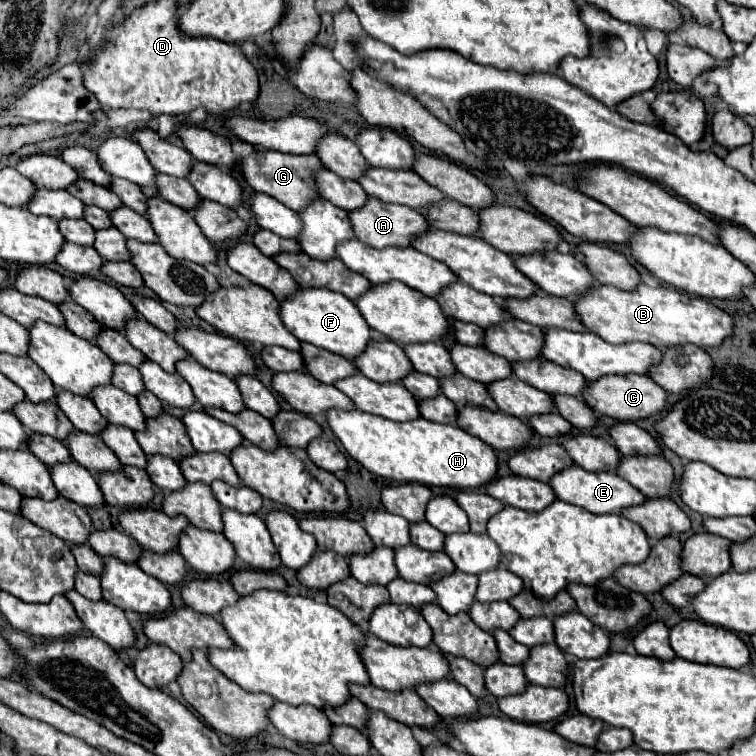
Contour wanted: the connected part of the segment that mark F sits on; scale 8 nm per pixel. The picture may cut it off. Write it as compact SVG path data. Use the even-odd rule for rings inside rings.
M299 288L289 298L279 302L279 316L285 328L313 346L325 348L343 358L359 356L369 342L369 326L363 322L357 306L339 292L327 288Z

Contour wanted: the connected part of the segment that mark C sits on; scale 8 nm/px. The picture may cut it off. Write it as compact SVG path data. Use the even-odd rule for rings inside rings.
M625 374L625 376L603 376L595 382L589 382L581 392L585 404L599 414L611 416L615 420L631 422L639 418L647 418L659 414L667 408L667 394L661 386L651 382L651 378L643 374Z

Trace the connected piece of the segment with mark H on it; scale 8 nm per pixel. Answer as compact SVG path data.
M327 410L325 416L347 454L375 476L397 482L419 482L425 486L477 488L491 482L497 474L497 456L493 448L459 426L435 424L425 418L393 422L361 410Z

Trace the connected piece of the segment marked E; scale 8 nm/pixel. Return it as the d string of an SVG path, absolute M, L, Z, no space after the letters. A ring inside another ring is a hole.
M575 464L567 466L561 474L555 474L549 480L549 486L559 500L581 506L593 514L619 514L621 508L645 502L645 496L639 494L631 484L623 482L623 478L619 478L615 472L587 472Z

